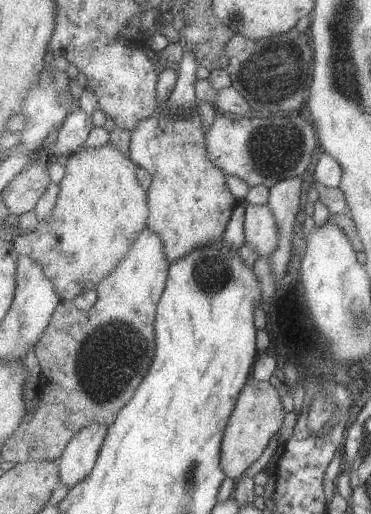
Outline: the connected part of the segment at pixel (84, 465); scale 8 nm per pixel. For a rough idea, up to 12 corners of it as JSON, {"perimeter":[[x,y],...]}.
{"perimeter":[[96,422],[75,436],[59,461],[74,490],[92,476],[110,427]]}

